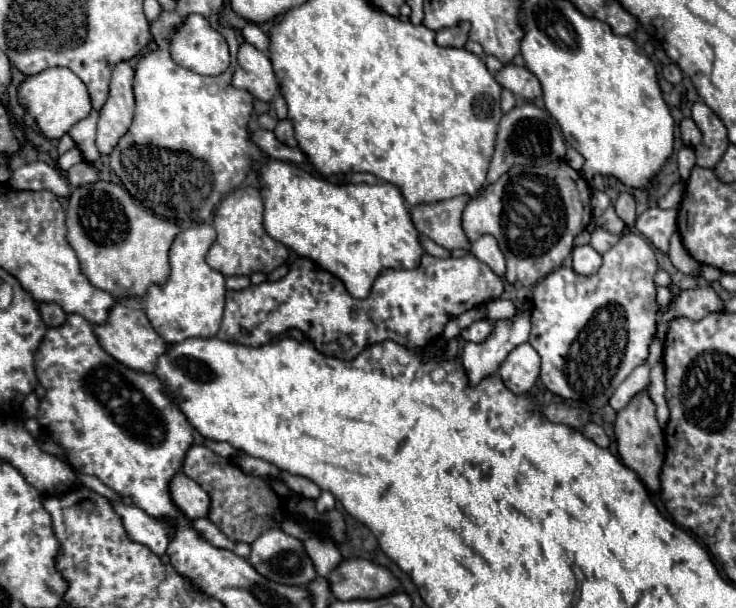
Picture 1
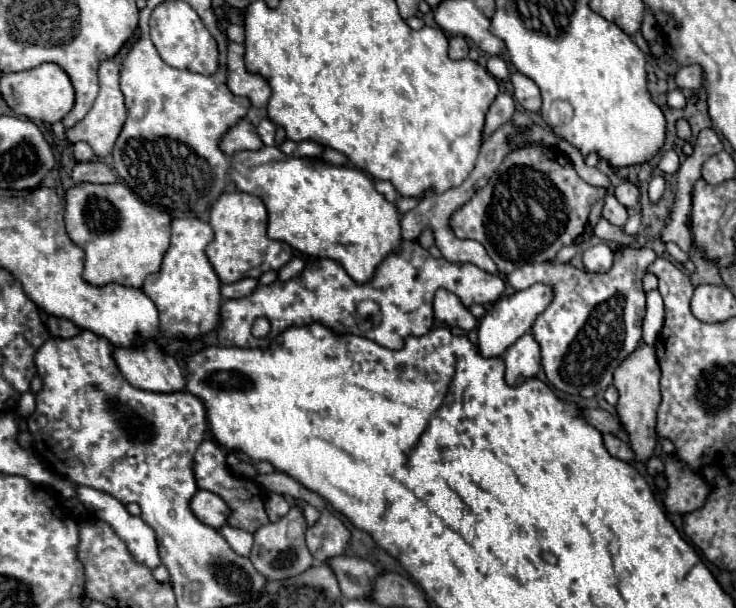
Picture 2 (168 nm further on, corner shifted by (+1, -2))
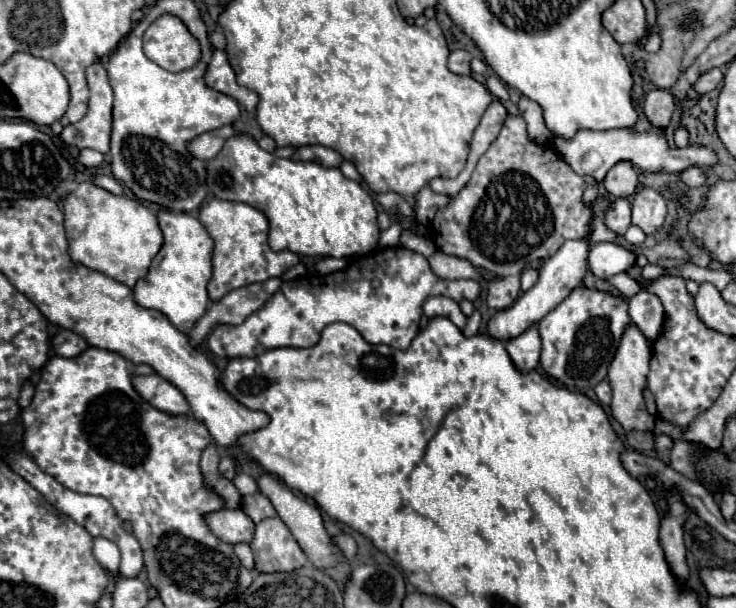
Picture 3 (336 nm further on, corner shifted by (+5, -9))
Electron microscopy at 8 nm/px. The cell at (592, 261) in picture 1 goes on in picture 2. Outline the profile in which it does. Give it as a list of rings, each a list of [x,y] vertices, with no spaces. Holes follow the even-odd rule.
[[[595,245],[583,253],[583,265],[589,273],[605,273],[611,267],[613,249],[609,245]]]

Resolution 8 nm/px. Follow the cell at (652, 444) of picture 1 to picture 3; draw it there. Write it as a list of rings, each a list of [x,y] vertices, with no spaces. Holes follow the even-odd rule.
[[[627,324],[619,348],[615,352],[615,358],[609,366],[609,384],[613,388],[611,414],[625,430],[653,430],[655,418],[647,412],[643,398],[643,388],[647,384],[647,372],[649,372],[649,358],[651,350],[647,348],[647,338],[635,324]]]

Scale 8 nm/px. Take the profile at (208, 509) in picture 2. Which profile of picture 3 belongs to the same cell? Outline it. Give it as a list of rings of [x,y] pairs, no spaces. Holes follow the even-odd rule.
[[[219,510],[207,516],[213,534],[227,544],[249,544],[253,540],[255,524],[243,510]]]

